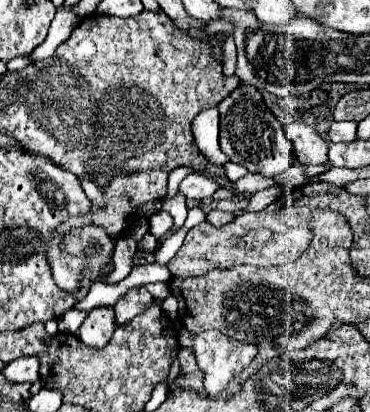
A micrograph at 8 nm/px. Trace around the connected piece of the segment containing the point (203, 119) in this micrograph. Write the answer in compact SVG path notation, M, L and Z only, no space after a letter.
M216 107L204 109L192 123L192 131L194 131L194 141L198 145L198 149L202 151L202 155L214 163L214 165L222 165L226 163L226 155L222 155L219 146L219 123L220 116Z

